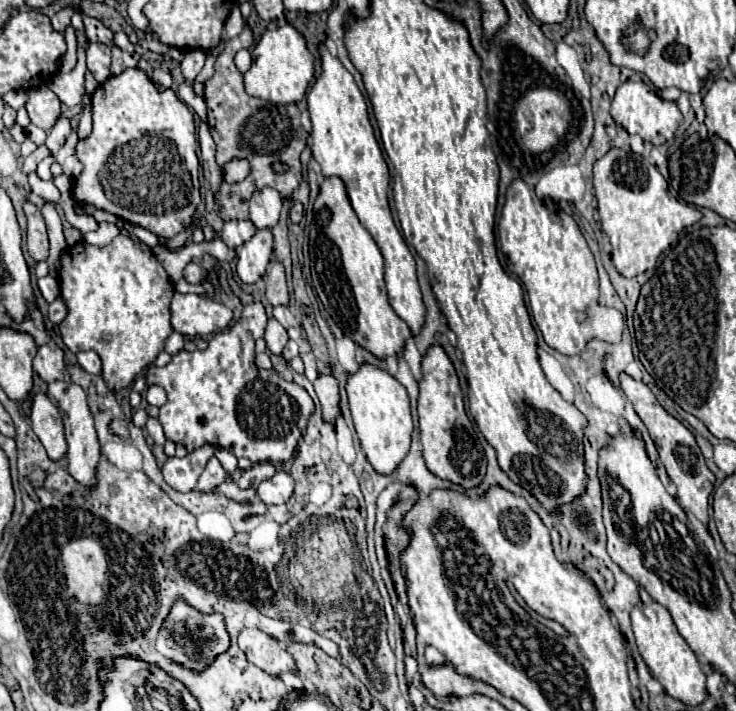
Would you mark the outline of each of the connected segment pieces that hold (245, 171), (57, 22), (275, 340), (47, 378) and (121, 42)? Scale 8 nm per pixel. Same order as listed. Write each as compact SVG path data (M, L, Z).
M232 160L224 168L224 180L226 182L240 182L250 174L250 164L246 160Z
M66 6L66 8L62 8L54 18L52 18L52 26L56 28L56 30L60 30L60 32L64 32L64 28L70 24L70 18L72 18L72 14L74 14L74 8L72 6Z
M274 318L268 320L264 338L266 338L266 344L268 344L268 352L276 354L276 356L282 356L282 350L288 342L288 334L286 334L286 328L278 320L274 320Z
M40 346L38 354L32 362L34 372L46 382L56 382L62 380L62 366L64 366L64 352L62 350L52 350L48 346Z
M116 32L116 34L114 34L114 42L116 42L116 46L120 46L122 50L128 50L128 52L138 52L138 54L142 54L142 50L140 50L138 46L134 46L134 44L128 40L128 36L126 36L124 32Z

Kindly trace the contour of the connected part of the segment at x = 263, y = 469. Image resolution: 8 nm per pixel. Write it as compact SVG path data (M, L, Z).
M270 462L254 464L250 470L246 470L246 472L242 474L242 478L238 480L238 486L240 486L242 490L246 490L246 488L256 488L256 484L260 484L262 480L272 478L274 472L276 472L276 470L274 470L274 466L272 466Z

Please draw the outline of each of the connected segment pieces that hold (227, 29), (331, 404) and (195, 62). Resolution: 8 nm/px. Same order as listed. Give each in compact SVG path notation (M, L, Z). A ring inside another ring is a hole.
M236 2L236 6L232 8L232 12L226 20L226 26L224 26L224 32L222 32L222 42L228 42L230 38L238 36L242 32L242 28L244 28L244 18L242 18L242 14L238 10L238 2Z
M318 376L318 380L314 382L314 390L316 390L318 398L320 398L324 418L334 422L336 414L338 414L338 402L340 402L336 378L334 376Z
M192 50L192 52L186 52L184 54L184 60L180 62L180 68L182 68L182 74L184 74L184 78L188 82L194 82L196 74L204 66L204 60L206 60L206 56L204 56L202 50Z

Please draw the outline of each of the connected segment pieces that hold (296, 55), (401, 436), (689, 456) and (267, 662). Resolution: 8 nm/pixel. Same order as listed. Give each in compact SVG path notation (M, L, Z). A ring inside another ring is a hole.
M286 24L276 30L266 30L252 50L252 66L244 74L244 86L250 96L270 100L272 104L290 104L300 102L308 90L308 84L314 76L314 56L306 48L302 34Z
M362 364L354 374L348 376L346 392L354 428L358 432L368 462L374 466L376 472L390 474L398 466L398 462L408 454L412 440L410 434L414 424L410 416L410 400L406 388L386 370L372 364Z
M620 374L620 386L622 386L624 394L628 396L628 400L634 404L634 410L638 412L642 422L646 424L670 480L678 486L680 506L690 510L704 526L708 526L708 496L714 488L714 474L706 466L704 456L702 456L702 452L694 440L694 434L660 406L660 402L656 400L652 390L644 382L636 382L628 374Z
M244 628L238 636L238 644L244 650L246 658L270 676L296 672L296 662L286 652L286 648L274 636L258 628Z

